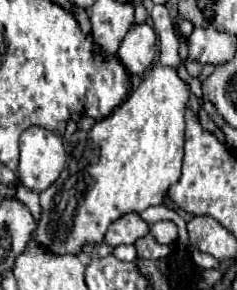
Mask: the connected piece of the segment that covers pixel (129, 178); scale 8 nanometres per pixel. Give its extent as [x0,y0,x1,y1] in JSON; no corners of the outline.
[35,65,189,255]

